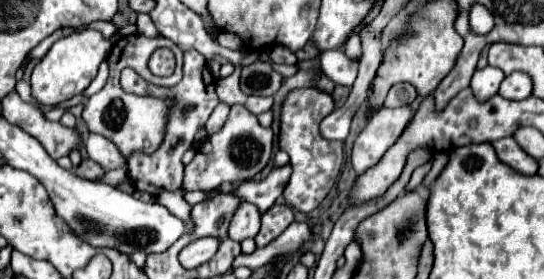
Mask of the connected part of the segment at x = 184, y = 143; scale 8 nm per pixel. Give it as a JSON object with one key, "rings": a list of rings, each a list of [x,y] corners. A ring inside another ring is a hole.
{"rings":[[[186,51],[184,53],[184,75],[182,75],[182,81],[174,87],[156,87],[152,83],[146,83],[140,75],[134,75],[132,69],[124,69],[122,71],[122,89],[128,93],[136,93],[136,95],[152,95],[152,97],[156,95],[156,97],[176,99],[176,105],[170,111],[170,121],[168,121],[164,143],[152,155],[144,155],[144,153],[132,155],[128,161],[128,175],[130,175],[130,181],[134,183],[134,187],[138,191],[146,191],[154,197],[160,195],[162,191],[180,191],[182,173],[184,173],[182,155],[188,147],[192,147],[192,141],[194,141],[198,127],[208,121],[212,109],[218,105],[216,79],[208,71],[204,55],[200,55],[198,51]]]}

